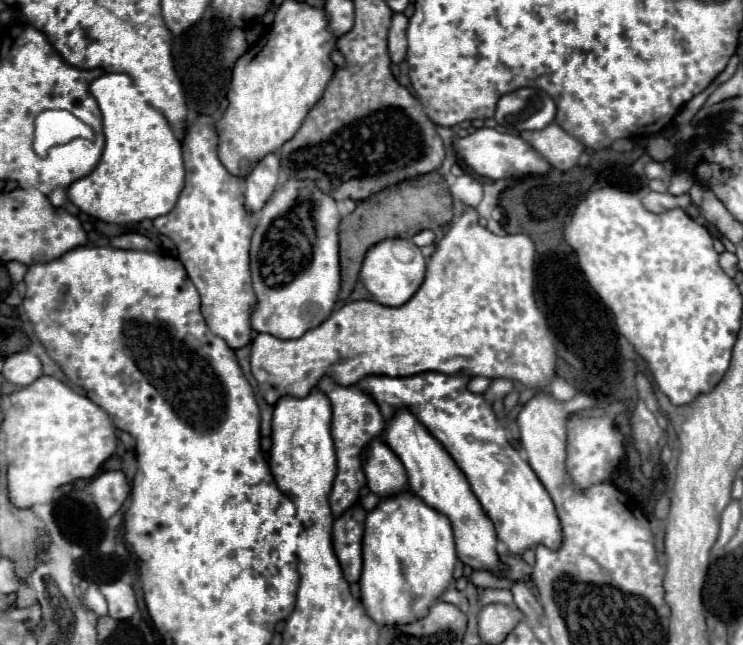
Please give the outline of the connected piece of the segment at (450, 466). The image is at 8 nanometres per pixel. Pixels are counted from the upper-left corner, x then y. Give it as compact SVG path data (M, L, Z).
M401 410L391 420L387 420L385 442L387 446L393 448L397 458L403 462L409 476L411 492L419 494L419 498L423 498L427 506L431 506L433 510L439 510L451 520L459 560L471 566L473 570L485 570L485 572L491 572L493 576L501 576L507 570L507 566L499 560L499 554L497 554L495 526L487 518L485 510L479 506L479 500L475 498L465 474L457 468L457 464L445 452L445 448L407 410Z

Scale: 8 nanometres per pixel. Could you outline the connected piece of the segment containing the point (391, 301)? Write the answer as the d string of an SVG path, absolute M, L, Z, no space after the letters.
M403 238L381 240L367 250L359 278L363 280L367 292L373 296L375 302L395 308L395 306L405 304L423 284L425 258L423 258L421 250L411 240L403 240Z

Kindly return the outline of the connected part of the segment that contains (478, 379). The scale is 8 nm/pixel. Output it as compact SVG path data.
M475 376L471 382L469 382L469 390L471 392L475 392L475 394L483 394L487 388L489 388L489 384L493 382L493 378L483 378L483 376Z

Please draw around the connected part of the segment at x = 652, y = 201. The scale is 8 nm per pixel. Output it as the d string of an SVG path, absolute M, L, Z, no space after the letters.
M647 192L643 196L643 206L651 212L663 212L671 208L687 208L691 204L689 194L683 196L673 196L673 194L659 194L659 192Z

